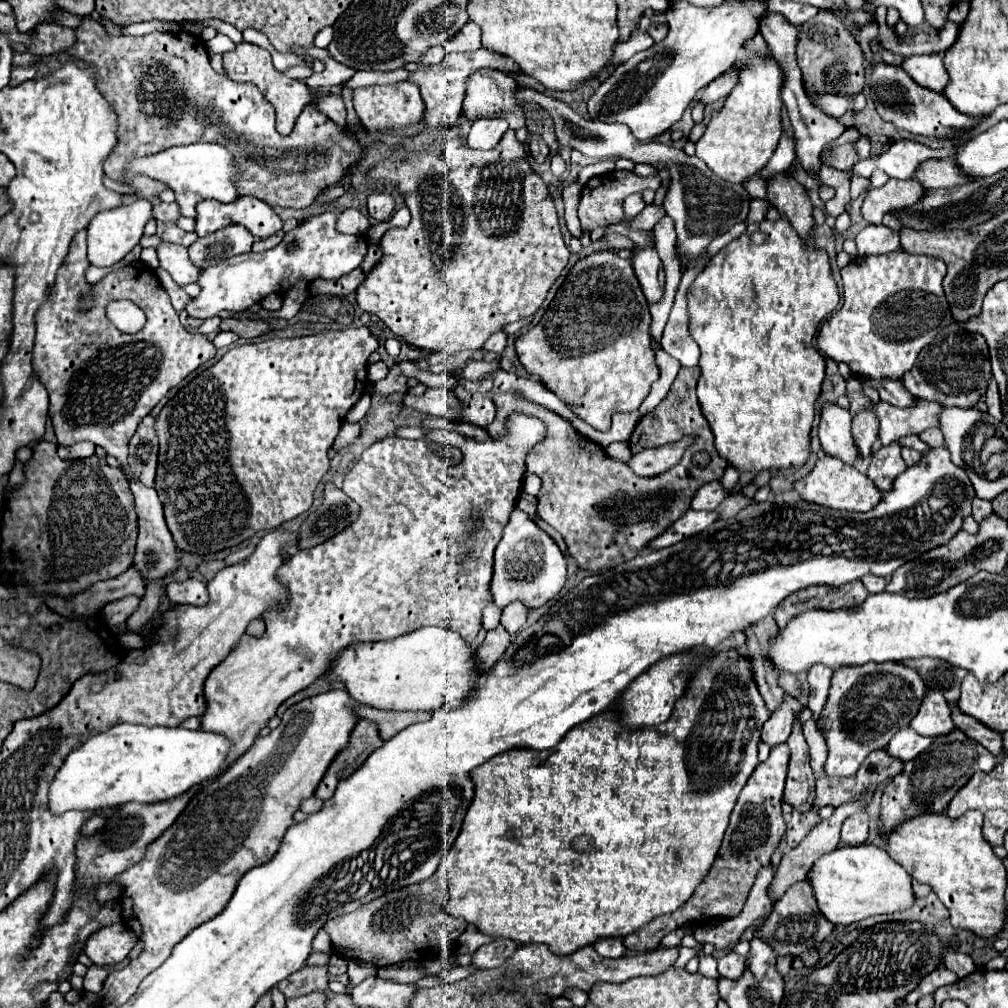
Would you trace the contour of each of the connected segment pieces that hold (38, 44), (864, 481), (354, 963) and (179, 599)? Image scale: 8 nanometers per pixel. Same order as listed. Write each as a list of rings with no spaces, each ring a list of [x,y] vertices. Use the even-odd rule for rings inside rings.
[[[41,24],[37,26],[37,40],[33,44],[33,52],[39,56],[49,56],[59,50],[67,50],[75,44],[75,28],[67,28],[61,24]]]
[[[821,454],[817,466],[801,482],[795,482],[795,490],[805,502],[845,512],[869,512],[883,498],[879,488],[875,488],[875,484],[871,484],[871,480],[865,474],[861,474],[855,466],[843,464],[839,458],[827,454]]]
[[[349,960],[347,962],[347,974],[351,978],[351,986],[347,986],[347,994],[351,992],[353,986],[360,984],[367,975],[375,974],[377,968],[374,965],[368,964],[361,960]]]
[[[189,578],[185,582],[169,582],[167,596],[173,604],[193,604],[193,606],[203,606],[209,600],[205,582],[195,578]]]

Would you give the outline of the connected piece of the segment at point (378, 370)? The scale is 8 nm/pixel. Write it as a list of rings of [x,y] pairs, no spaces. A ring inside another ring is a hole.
[[[383,361],[370,364],[367,371],[369,381],[376,382],[384,379],[388,374],[389,368]]]

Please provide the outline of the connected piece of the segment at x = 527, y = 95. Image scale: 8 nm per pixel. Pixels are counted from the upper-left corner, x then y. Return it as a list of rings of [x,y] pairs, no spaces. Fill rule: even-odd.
[[[517,86],[515,90],[515,98],[519,100],[519,106],[525,110],[525,112],[537,112],[537,110],[543,110],[547,112],[551,118],[553,118],[553,124],[555,124],[555,136],[557,136],[557,144],[559,148],[571,148],[571,150],[579,150],[581,154],[589,156],[589,158],[627,158],[627,160],[633,160],[635,164],[649,164],[653,166],[657,172],[661,170],[667,170],[671,180],[669,180],[669,190],[667,190],[667,196],[663,200],[663,210],[669,218],[673,218],[675,222],[675,232],[677,232],[677,252],[679,256],[683,258],[683,270],[695,266],[701,258],[705,258],[707,254],[707,246],[713,238],[725,234],[729,228],[733,228],[737,222],[743,222],[749,214],[749,194],[747,190],[741,186],[741,184],[729,184],[721,178],[717,178],[701,158],[697,156],[687,156],[681,148],[675,148],[671,144],[659,144],[659,142],[639,142],[635,140],[635,136],[631,136],[631,130],[625,126],[625,124],[607,124],[607,122],[599,122],[599,120],[589,120],[585,116],[579,116],[577,112],[571,110],[569,104],[561,102],[561,100],[555,100],[551,96],[545,96],[533,88],[527,88],[527,86]]]

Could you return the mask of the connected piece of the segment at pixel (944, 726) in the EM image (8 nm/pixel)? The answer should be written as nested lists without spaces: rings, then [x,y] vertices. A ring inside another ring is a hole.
[[[929,690],[917,716],[911,720],[911,728],[917,734],[923,736],[945,736],[947,732],[953,732],[953,720],[951,720],[951,706],[947,700],[943,700],[941,692]]]

